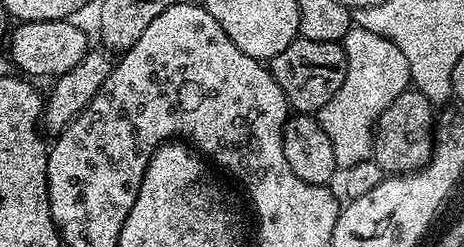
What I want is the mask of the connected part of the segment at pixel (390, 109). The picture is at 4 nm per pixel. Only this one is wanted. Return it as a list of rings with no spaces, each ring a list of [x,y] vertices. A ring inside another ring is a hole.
[[[409,89],[398,93],[386,109],[382,109],[373,128],[372,158],[387,174],[416,171],[430,161],[434,146],[434,108],[421,91]]]

